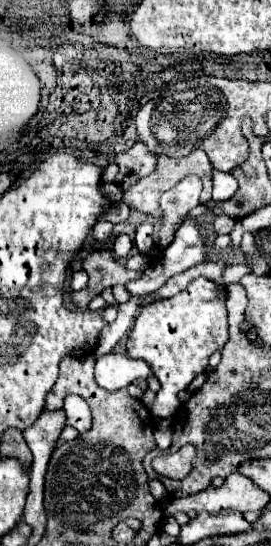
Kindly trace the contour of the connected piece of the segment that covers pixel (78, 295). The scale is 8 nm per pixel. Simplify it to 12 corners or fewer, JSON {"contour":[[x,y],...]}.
{"contour":[[96,249],[82,261],[88,285],[70,293],[76,309],[104,289],[126,285],[142,273],[118,263],[110,251]]}

